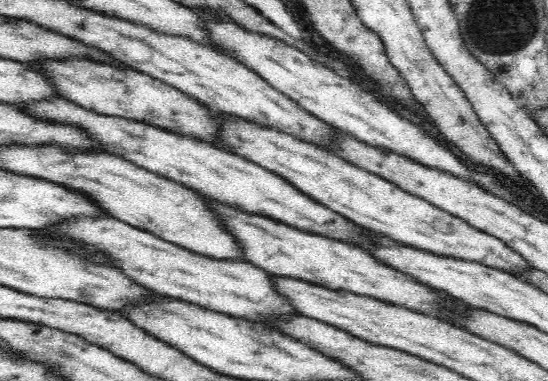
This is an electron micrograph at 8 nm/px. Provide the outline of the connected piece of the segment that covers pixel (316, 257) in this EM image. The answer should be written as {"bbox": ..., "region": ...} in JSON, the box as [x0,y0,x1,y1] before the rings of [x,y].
{"bbox":[207,201,461,327],"region":[[[207,201],[217,212],[227,229],[237,237],[239,245],[245,249],[245,260],[253,263],[273,277],[293,279],[305,284],[322,286],[333,292],[350,292],[355,296],[368,296],[406,308],[423,316],[430,316],[439,322],[447,322],[457,327],[455,316],[459,314],[461,302],[419,280],[377,260],[367,251],[359,250],[338,240],[325,236],[315,236],[313,232],[301,232],[289,228],[267,217],[254,216]]]}

